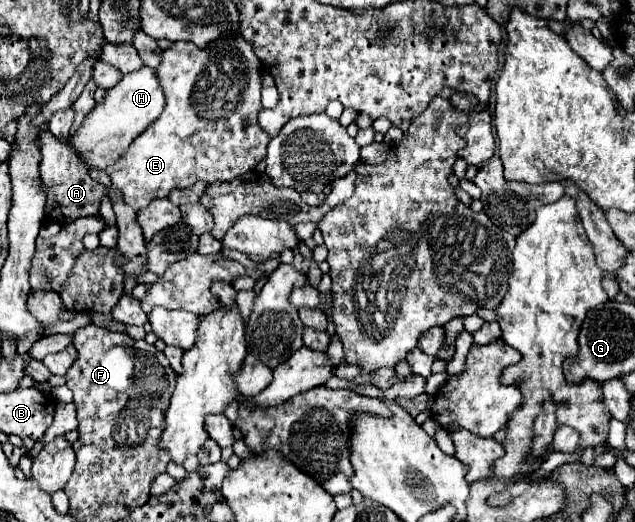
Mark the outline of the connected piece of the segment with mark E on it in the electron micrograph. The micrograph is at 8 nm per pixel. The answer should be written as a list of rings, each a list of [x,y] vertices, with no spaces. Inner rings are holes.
[[[236,35],[234,39],[220,39],[212,47],[198,49],[194,43],[176,41],[170,49],[162,53],[162,63],[158,65],[158,77],[166,89],[164,113],[138,135],[128,151],[110,167],[106,173],[114,189],[122,193],[122,201],[134,211],[140,211],[156,197],[166,197],[174,189],[186,189],[196,181],[230,181],[254,169],[254,165],[264,159],[270,135],[258,125],[260,105],[260,73],[262,63],[254,55],[250,43]]]

